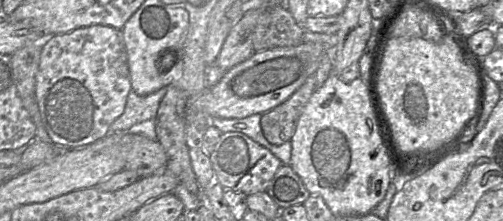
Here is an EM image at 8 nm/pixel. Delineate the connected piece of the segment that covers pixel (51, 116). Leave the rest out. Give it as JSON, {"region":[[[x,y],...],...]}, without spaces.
{"region":[[[91,25],[51,35],[42,41],[35,96],[43,126],[59,148],[80,148],[107,136],[110,125],[124,112],[131,89],[122,29]]]}

